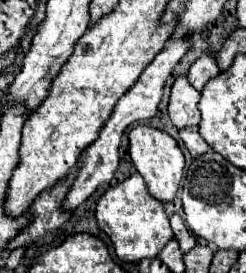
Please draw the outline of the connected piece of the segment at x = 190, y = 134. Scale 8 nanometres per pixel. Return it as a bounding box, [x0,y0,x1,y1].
[179,126,209,158]

